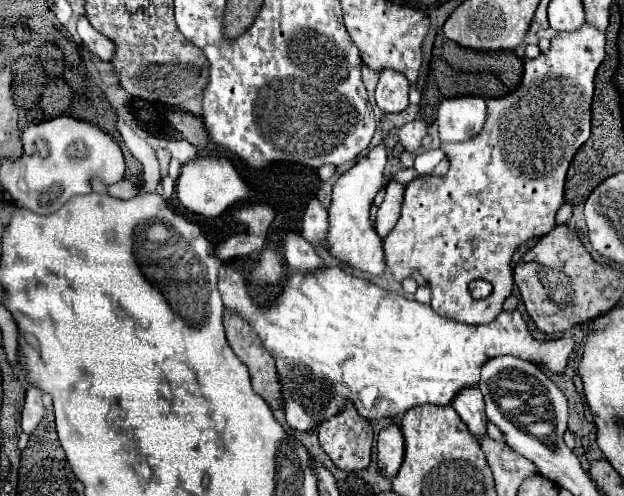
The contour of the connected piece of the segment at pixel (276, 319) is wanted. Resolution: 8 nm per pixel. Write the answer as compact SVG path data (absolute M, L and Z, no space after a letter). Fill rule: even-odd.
M222 264L218 290L222 294L224 306L236 310L244 320L248 320L260 336L262 344L272 352L284 392L286 422L296 432L316 428L322 418L334 416L348 400L352 400L358 412L368 420L404 414L406 410L422 404L446 406L458 396L462 388L478 386L480 368L484 366L484 362L502 354L510 354L532 364L542 364L552 374L564 374L568 358L572 356L572 350L576 346L572 336L536 342L518 310L502 312L494 322L482 326L460 324L450 318L438 316L434 310L430 310L428 304L420 304L396 292L382 290L368 280L356 278L354 274L346 274L340 268L330 266L314 274L290 274L278 300L266 308L254 304L244 276L232 264ZM366 386L376 386L378 390L378 398L370 410L366 410L358 400L360 390Z

